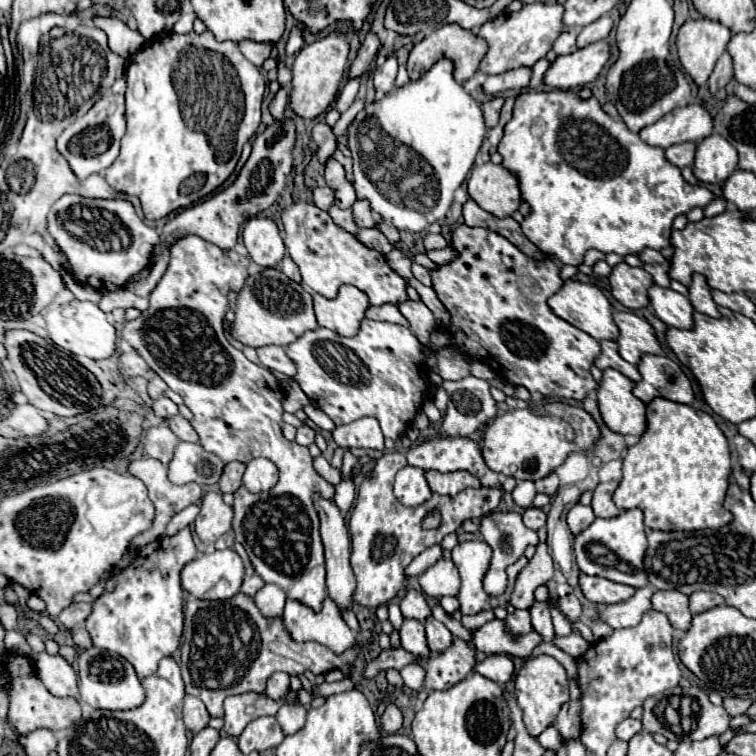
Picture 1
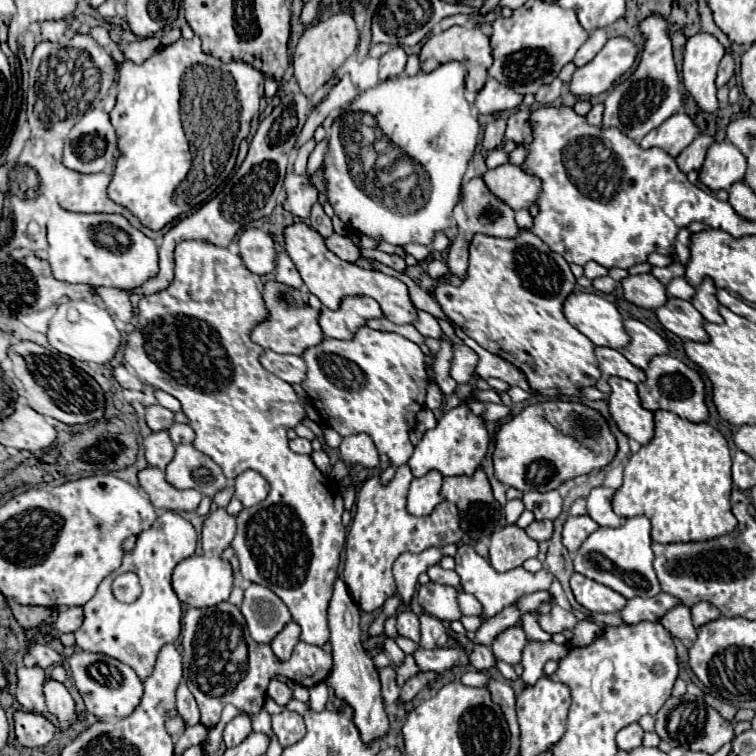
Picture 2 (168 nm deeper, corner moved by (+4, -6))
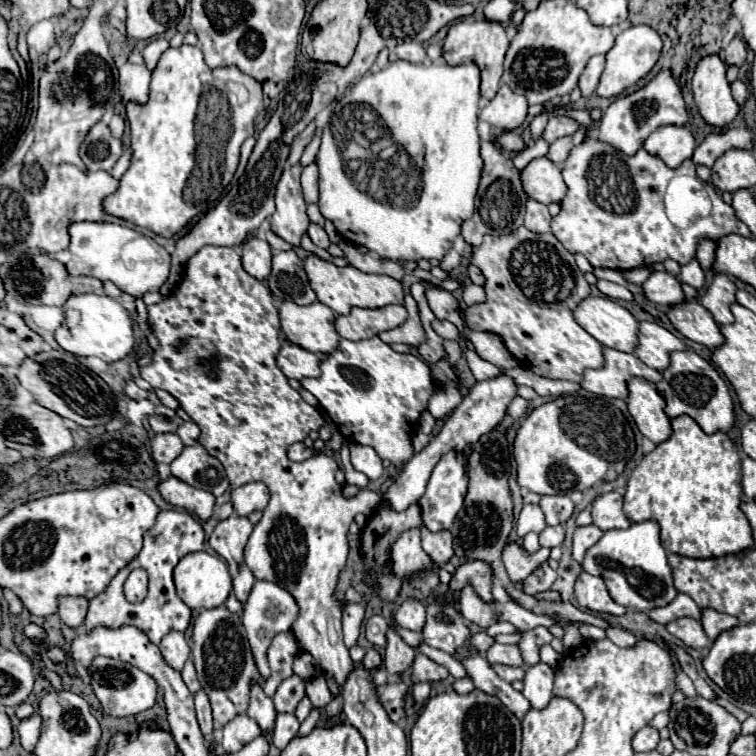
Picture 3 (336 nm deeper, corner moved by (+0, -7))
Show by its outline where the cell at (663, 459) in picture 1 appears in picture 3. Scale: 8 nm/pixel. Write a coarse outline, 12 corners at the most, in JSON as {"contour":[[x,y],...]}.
{"contour":[[680,415],[628,479],[624,513],[668,553],[752,547],[726,433]]}

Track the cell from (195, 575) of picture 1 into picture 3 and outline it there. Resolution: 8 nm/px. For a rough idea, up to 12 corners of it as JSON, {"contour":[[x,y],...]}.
{"contour":[[206,551],[174,567],[190,609],[220,607],[232,591],[224,559]]}

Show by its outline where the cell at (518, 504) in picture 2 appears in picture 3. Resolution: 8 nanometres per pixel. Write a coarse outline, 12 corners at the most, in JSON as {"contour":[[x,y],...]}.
{"contour":[[524,505],[516,533],[544,531],[546,521],[538,505]]}

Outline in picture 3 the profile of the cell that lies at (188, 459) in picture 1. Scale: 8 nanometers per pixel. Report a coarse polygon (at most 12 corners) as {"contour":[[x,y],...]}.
{"contour":[[202,445],[184,447],[172,475],[220,497],[228,491],[222,463]]}

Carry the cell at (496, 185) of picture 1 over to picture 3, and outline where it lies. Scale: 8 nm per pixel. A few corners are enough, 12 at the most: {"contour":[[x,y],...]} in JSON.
{"contour":[[546,157],[522,171],[526,195],[544,205],[568,193],[560,171]]}

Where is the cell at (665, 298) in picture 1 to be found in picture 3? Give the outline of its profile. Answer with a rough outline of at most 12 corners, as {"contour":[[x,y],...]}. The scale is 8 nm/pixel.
{"contour":[[684,301],[668,319],[686,339],[716,349],[720,325],[698,301]]}

